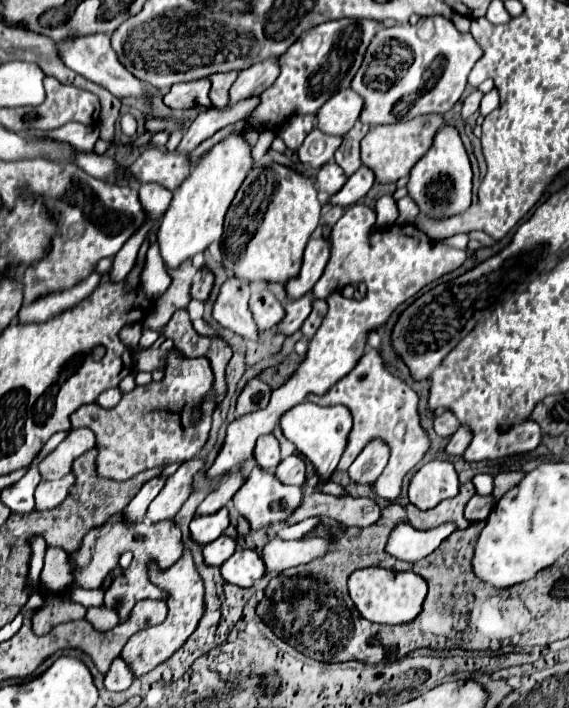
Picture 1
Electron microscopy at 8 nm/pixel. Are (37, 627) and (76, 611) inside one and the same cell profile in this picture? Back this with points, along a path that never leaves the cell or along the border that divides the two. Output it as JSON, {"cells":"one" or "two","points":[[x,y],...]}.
{"cells":"one","points":[[56,618]]}

